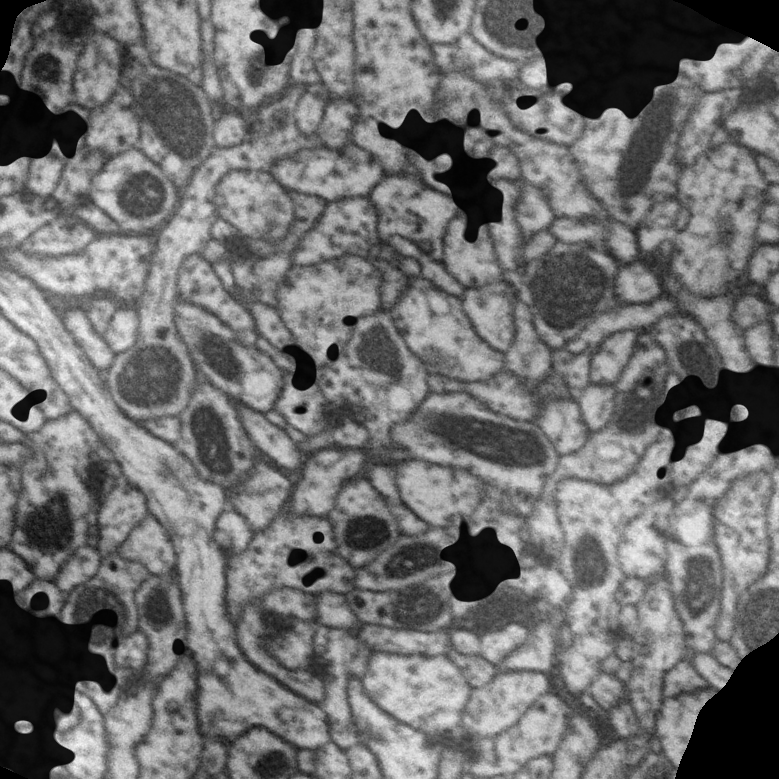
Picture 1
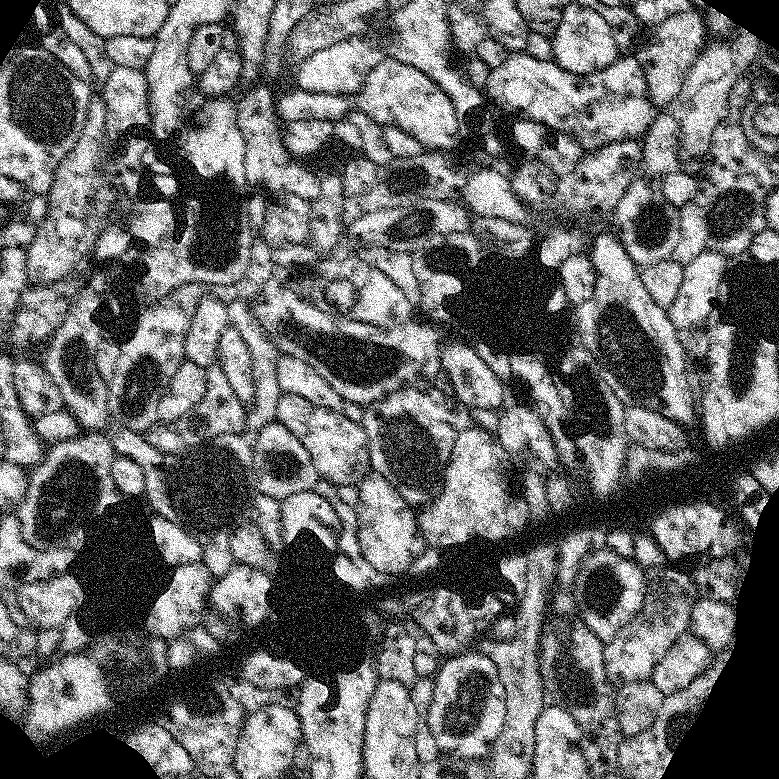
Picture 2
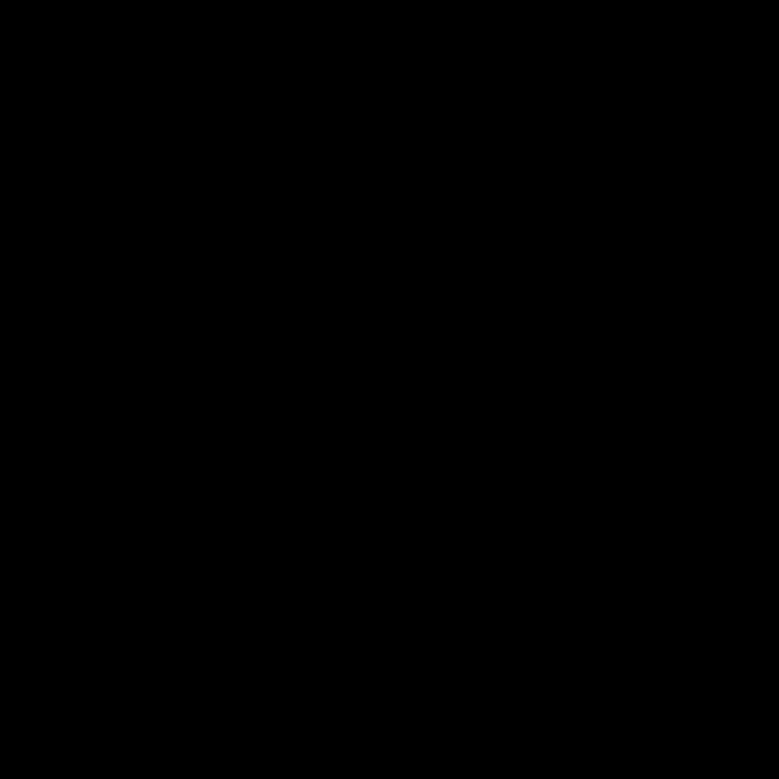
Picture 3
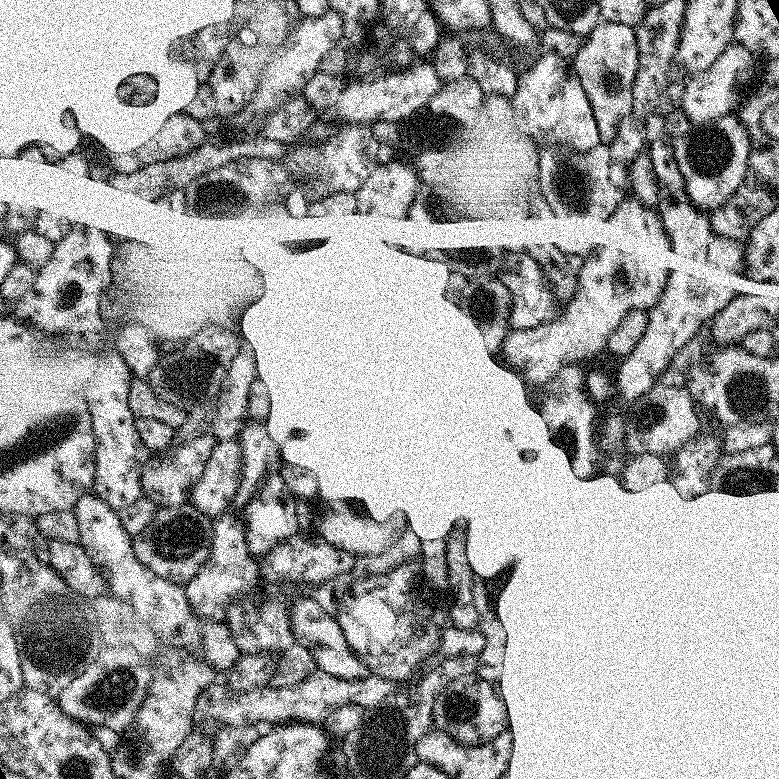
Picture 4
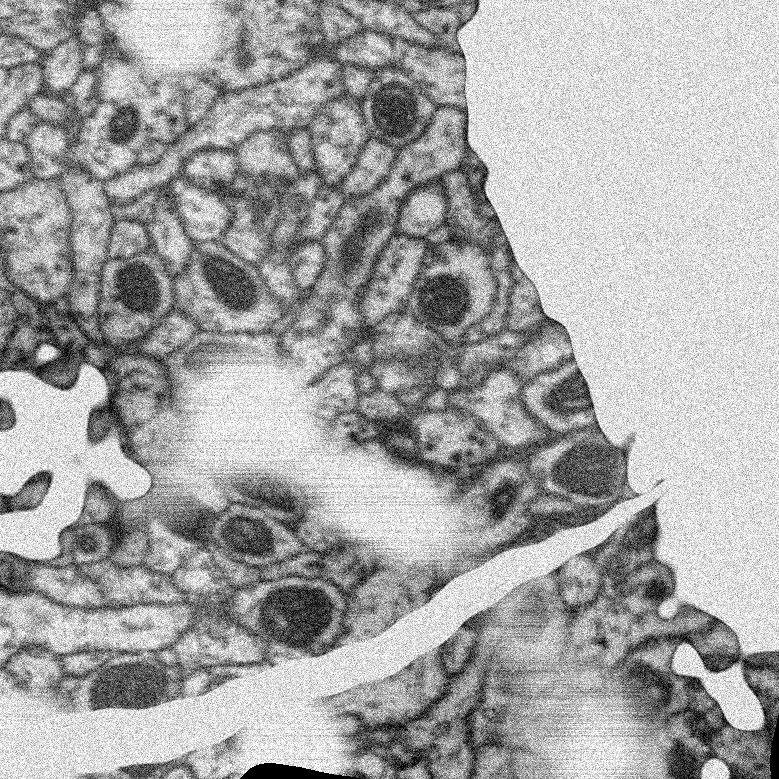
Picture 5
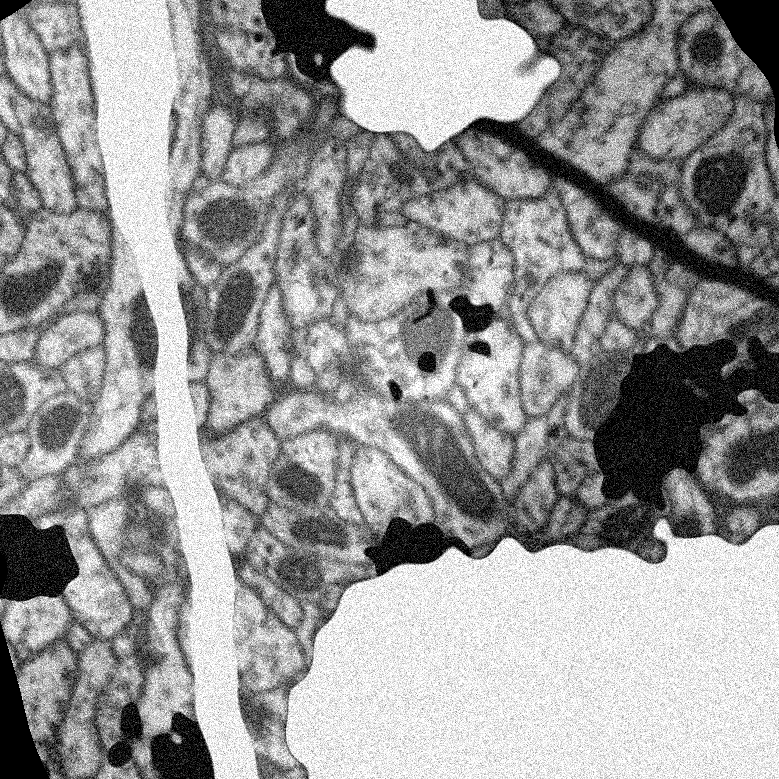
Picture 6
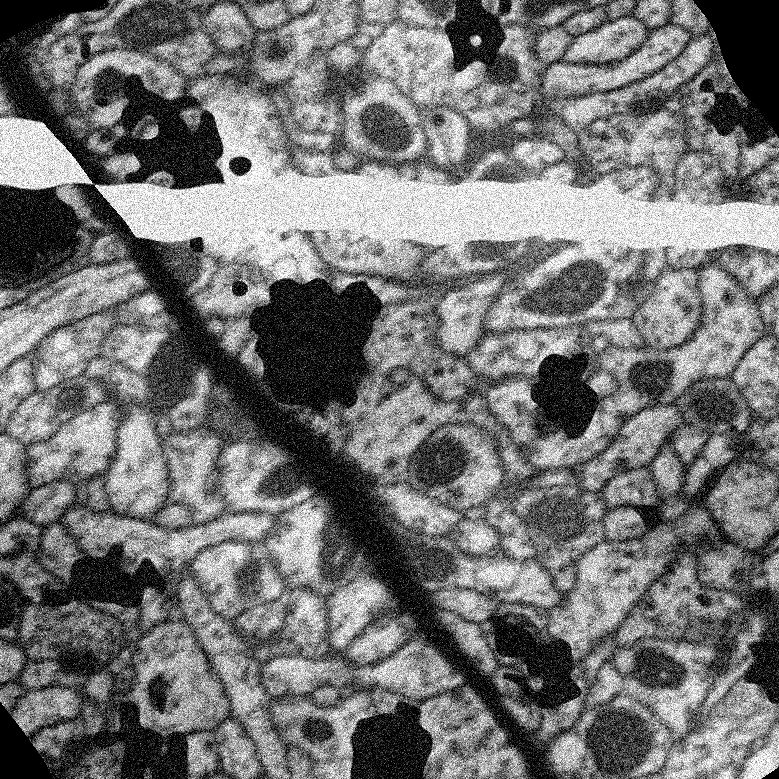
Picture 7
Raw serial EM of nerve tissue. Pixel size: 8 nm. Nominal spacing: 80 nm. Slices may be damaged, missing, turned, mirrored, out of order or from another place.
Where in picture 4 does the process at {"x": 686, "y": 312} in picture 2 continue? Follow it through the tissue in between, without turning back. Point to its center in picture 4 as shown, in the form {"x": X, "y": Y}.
{"x": 645, "y": 476}

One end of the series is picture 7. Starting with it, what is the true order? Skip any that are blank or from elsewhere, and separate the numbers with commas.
7, 5, 4, 1, 6, 2

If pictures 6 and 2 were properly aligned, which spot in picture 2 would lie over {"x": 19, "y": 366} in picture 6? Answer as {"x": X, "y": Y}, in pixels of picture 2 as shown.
{"x": 718, "y": 255}

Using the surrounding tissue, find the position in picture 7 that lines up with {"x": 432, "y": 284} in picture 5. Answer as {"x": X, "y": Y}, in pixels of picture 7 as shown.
{"x": 439, "y": 475}

